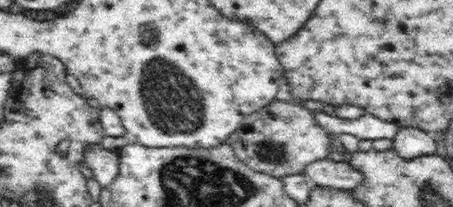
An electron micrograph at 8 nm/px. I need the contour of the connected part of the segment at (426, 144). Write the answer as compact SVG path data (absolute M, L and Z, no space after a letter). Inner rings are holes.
M417 127L398 128L392 142L397 154L407 160L421 155L433 155L437 150L437 141L427 131Z

